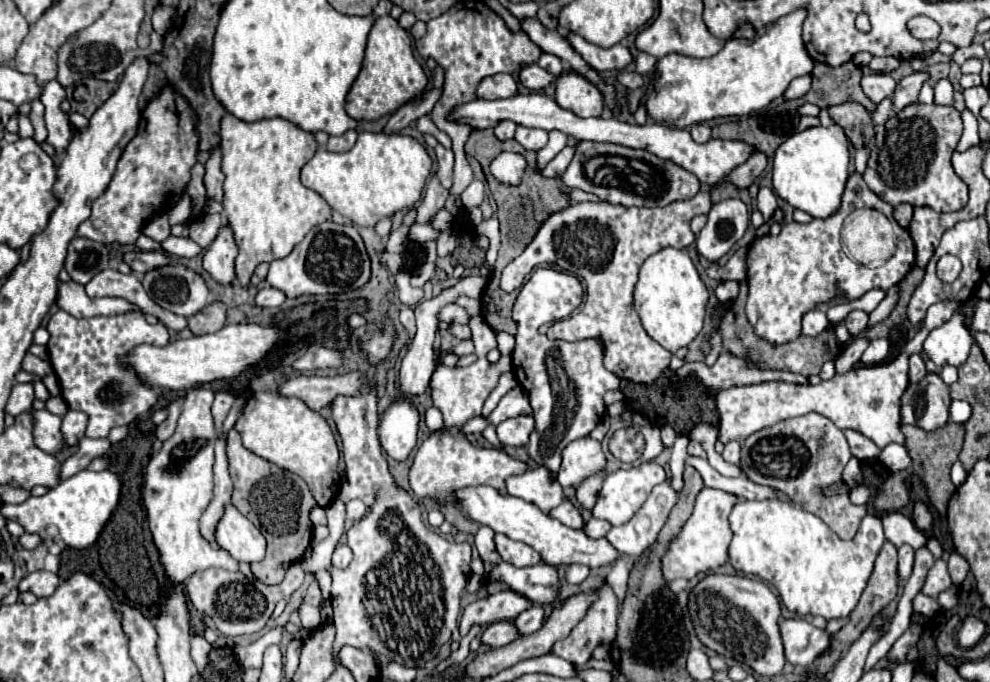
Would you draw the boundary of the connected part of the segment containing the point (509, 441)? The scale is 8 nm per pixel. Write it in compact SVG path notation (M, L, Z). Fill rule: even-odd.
M518 416L498 424L498 438L504 446L524 446L528 444L528 436L534 430L532 416Z

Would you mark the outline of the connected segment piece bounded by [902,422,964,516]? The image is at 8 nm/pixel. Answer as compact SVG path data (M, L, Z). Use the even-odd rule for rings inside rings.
M948 422L942 430L934 430L934 432L918 430L918 426L902 426L902 432L904 432L904 446L912 458L912 464L906 470L918 474L924 480L932 506L936 508L936 512L940 516L944 516L946 508L948 508L948 500L956 490L950 480L950 468L958 460L958 454L962 450L964 426L956 424L956 422Z

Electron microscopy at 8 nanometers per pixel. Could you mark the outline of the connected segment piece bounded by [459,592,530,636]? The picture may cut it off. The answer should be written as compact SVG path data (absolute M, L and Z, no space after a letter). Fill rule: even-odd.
M492 594L484 600L472 602L464 608L462 620L459 623L461 636L468 634L468 630L478 624L478 626L490 626L500 620L514 620L522 610L530 606L530 600L526 600L520 594Z

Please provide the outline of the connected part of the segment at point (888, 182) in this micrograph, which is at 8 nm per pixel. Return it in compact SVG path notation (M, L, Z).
M914 102L888 118L884 126L884 146L874 156L876 174L870 174L870 160L864 172L864 182L868 188L892 206L930 206L938 212L962 210L968 202L968 190L950 164L950 156L962 136L960 112L954 106Z

